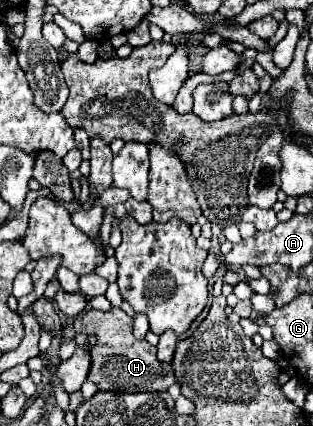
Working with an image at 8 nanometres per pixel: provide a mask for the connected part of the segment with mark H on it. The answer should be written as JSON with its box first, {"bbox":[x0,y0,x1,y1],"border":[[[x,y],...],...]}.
{"bbox":[74,309,175,393],"border":[[[90,309],[78,315],[74,320],[75,332],[84,332],[84,322],[91,322],[87,332],[95,335],[97,341],[91,349],[91,375],[89,381],[97,383],[101,391],[115,391],[115,393],[143,393],[143,391],[167,391],[173,385],[175,373],[169,363],[159,363],[157,349],[147,341],[139,341],[133,337],[131,327],[133,319],[127,317],[121,309],[109,309],[103,312]]]}

